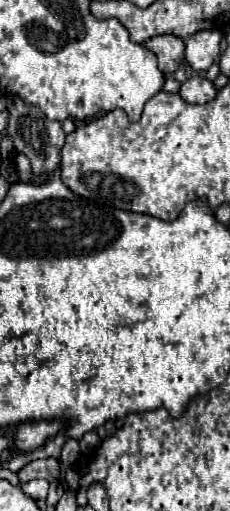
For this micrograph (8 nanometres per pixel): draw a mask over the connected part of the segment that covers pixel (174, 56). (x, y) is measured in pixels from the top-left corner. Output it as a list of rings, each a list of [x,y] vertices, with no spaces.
[[[172,33],[150,37],[144,45],[158,57],[158,67],[164,75],[174,73],[184,61],[184,41]]]

